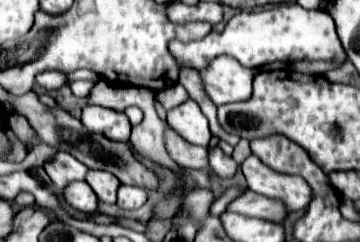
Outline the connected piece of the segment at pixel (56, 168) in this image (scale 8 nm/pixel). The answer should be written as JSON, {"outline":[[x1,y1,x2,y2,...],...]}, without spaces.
{"outline":[[56,151,56,153,44,163,44,171,46,171,48,177,52,179,56,195,62,195,62,189,64,189,70,181,82,181,88,169,86,169,86,165,82,165,78,159,74,159,72,155,66,155,66,151]]}

